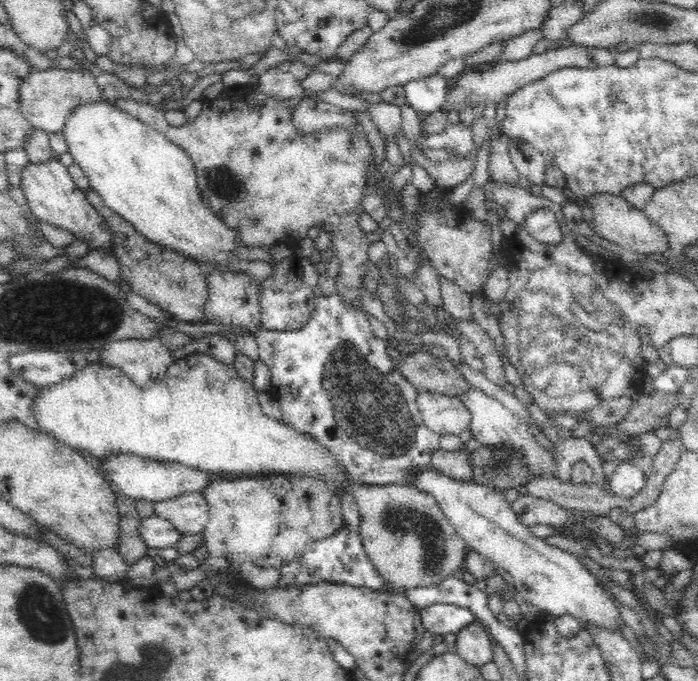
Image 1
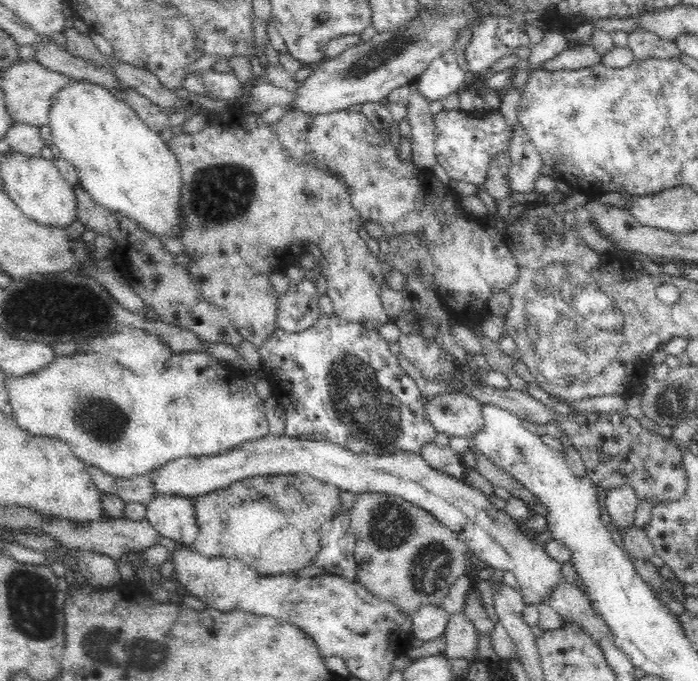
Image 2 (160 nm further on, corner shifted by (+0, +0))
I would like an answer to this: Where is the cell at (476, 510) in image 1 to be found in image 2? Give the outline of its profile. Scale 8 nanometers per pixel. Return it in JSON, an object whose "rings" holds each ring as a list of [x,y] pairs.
{"rings":[[[268,435],[256,442],[242,444],[226,455],[183,457],[169,461],[146,475],[151,480],[151,490],[158,495],[197,497],[246,477],[284,475],[308,475],[326,484],[337,486],[342,492],[384,492],[399,496],[410,504],[430,512],[436,520],[451,528],[468,545],[468,550],[478,554],[479,560],[488,562],[498,570],[509,570],[514,574],[524,604],[546,604],[550,594],[562,586],[564,576],[560,574],[560,563],[544,552],[526,529],[507,512],[496,510],[482,489],[472,488],[461,479],[434,469],[422,459],[408,451],[396,451],[395,455],[353,455],[340,445],[315,440],[302,440],[286,435]]]}

